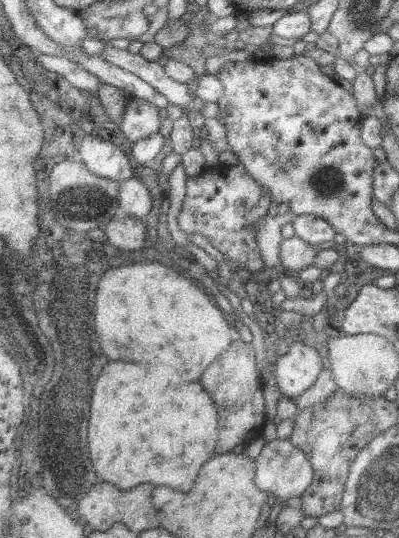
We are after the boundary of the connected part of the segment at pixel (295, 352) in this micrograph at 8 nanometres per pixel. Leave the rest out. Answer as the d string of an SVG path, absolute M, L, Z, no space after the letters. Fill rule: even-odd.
M310 340L290 345L288 352L274 363L272 373L283 398L293 399L308 390L324 369L322 360Z

